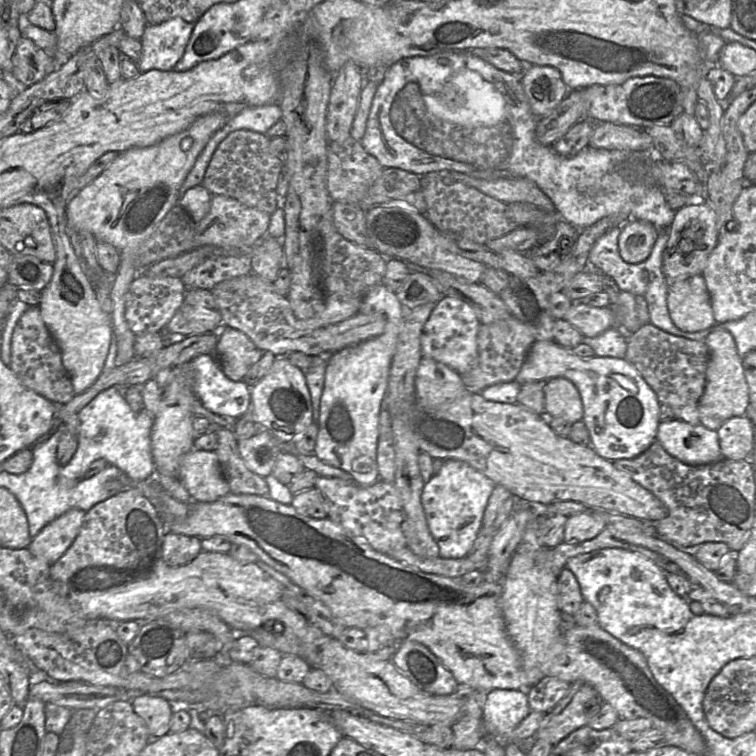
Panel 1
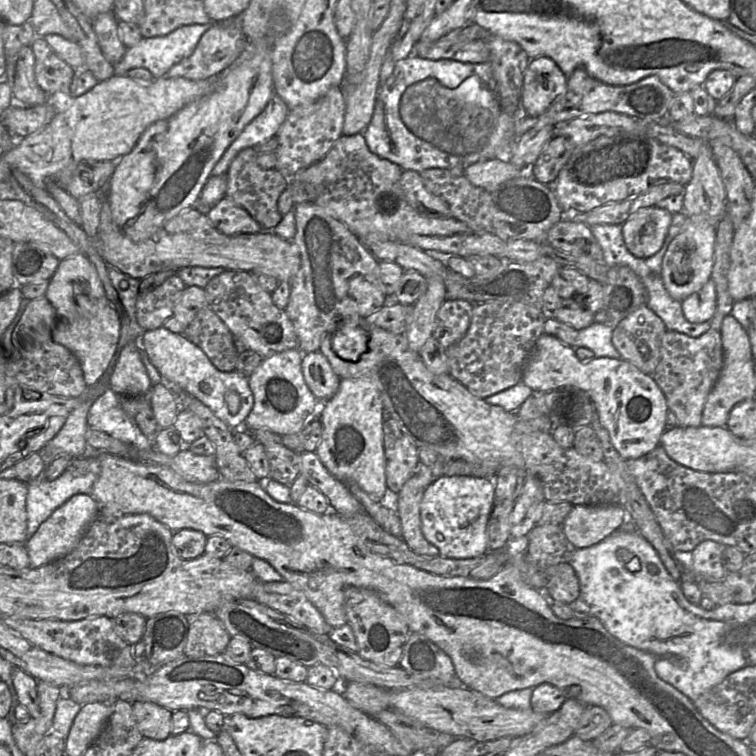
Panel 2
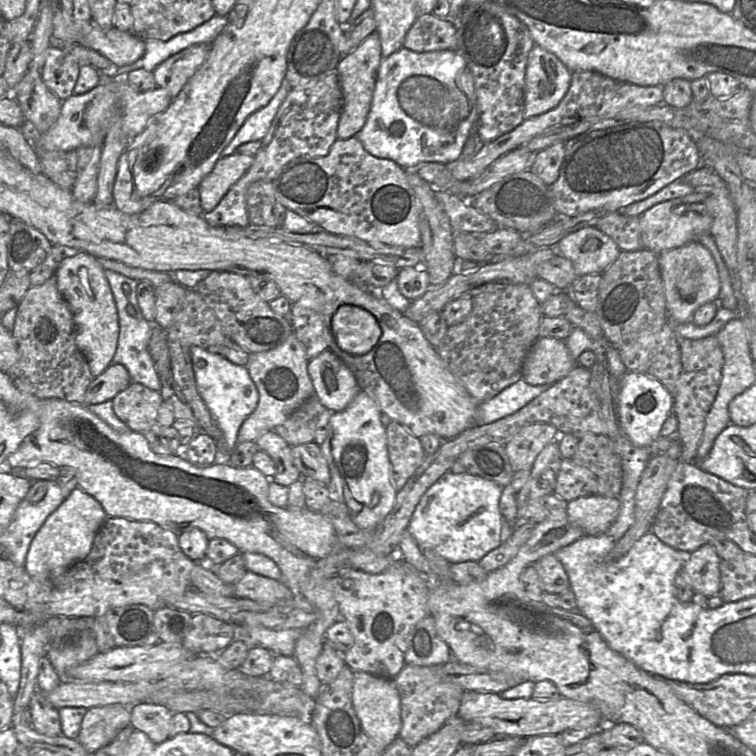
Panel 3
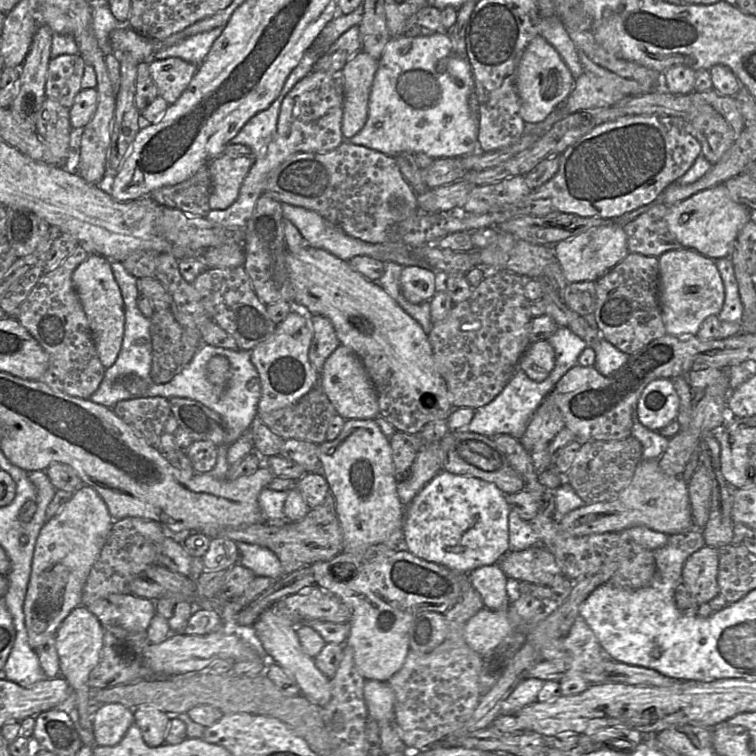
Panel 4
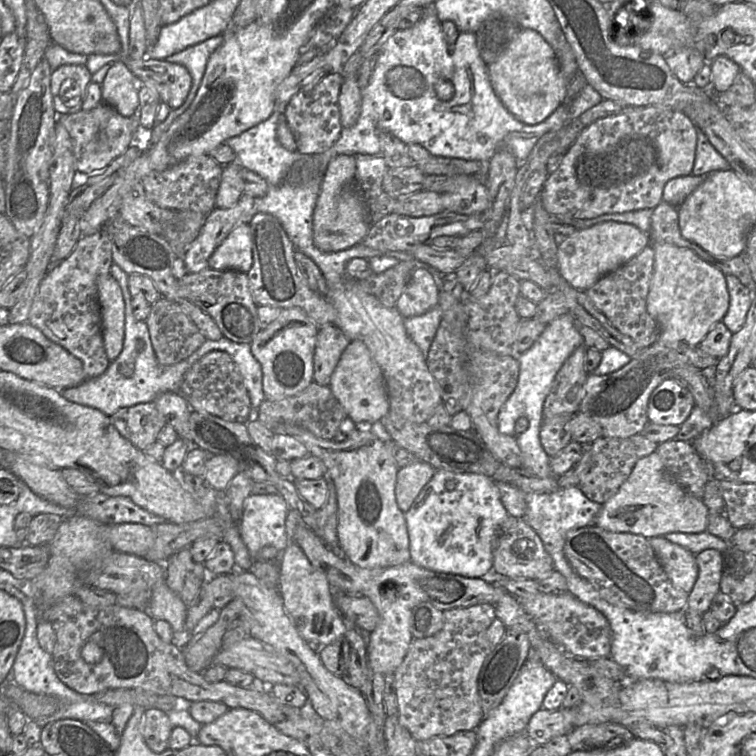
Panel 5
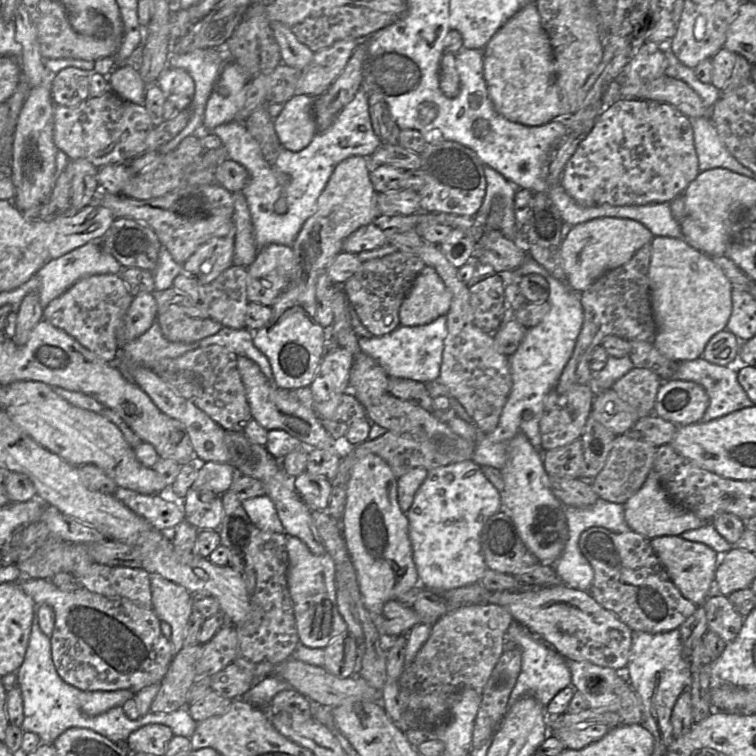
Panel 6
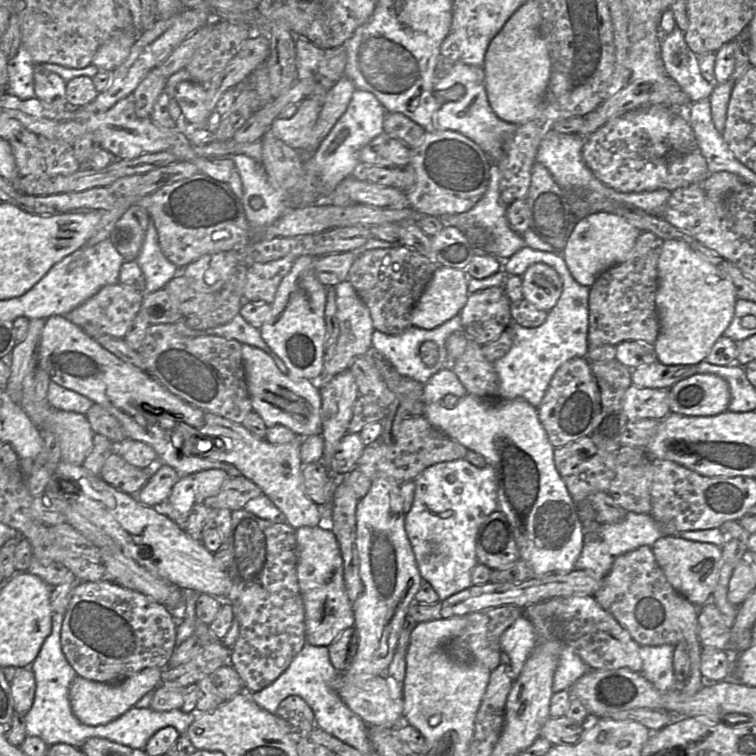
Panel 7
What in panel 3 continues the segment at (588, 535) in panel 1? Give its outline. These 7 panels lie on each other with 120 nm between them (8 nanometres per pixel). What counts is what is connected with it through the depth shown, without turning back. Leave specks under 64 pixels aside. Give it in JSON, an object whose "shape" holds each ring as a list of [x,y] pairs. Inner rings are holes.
{"shape":[[[587,496],[579,497],[568,502],[567,518],[572,523],[580,526],[585,535],[601,535],[605,533],[612,523],[616,520],[621,506],[621,501],[618,497],[604,496]]]}

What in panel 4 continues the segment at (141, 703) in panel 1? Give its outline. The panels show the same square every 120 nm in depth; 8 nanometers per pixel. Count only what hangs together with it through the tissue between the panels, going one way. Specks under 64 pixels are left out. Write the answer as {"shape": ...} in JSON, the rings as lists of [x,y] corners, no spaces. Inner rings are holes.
{"shape":[[[139,706],[134,709],[134,722],[140,728],[145,742],[150,747],[158,747],[165,743],[170,721],[177,715],[155,707]]]}

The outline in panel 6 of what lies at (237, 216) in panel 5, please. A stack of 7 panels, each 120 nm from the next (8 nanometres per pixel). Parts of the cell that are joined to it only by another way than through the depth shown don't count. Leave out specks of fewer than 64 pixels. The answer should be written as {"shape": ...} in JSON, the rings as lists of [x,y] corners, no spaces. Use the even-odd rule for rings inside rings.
{"shape":[[[235,226],[222,237],[212,237],[201,244],[183,264],[184,274],[195,277],[200,284],[214,281],[233,264]]]}

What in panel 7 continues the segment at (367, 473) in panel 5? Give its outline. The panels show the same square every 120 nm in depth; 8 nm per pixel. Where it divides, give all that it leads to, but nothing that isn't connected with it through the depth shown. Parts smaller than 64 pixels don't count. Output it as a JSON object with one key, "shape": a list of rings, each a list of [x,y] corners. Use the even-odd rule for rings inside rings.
{"shape":[[[242,344],[241,353],[252,409],[261,416],[266,427],[281,424],[302,438],[321,434],[321,396],[318,383],[281,372],[271,356],[258,347]],[[376,478],[368,493],[358,501],[356,547],[362,592],[354,602],[353,626],[358,634],[358,647],[349,669],[339,674],[385,676],[394,658],[400,633],[407,624],[408,610],[424,581],[405,530],[405,518],[400,484],[392,479]]]}

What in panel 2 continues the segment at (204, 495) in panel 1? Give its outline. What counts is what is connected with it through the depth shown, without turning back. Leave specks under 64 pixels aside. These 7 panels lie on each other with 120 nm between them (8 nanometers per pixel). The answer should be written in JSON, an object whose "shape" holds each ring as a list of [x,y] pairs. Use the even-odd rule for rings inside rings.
{"shape":[[[189,450],[179,451],[169,465],[185,480],[194,483],[209,483],[220,478],[216,456],[197,455]]]}

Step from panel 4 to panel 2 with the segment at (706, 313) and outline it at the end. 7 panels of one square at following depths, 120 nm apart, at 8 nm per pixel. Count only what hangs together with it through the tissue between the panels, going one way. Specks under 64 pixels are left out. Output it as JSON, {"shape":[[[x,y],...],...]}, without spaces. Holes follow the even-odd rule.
{"shape":[[[688,217],[682,230],[669,244],[662,259],[661,276],[664,287],[671,298],[681,302],[691,294],[699,291],[710,279],[714,264],[714,246],[716,226],[702,217]]]}

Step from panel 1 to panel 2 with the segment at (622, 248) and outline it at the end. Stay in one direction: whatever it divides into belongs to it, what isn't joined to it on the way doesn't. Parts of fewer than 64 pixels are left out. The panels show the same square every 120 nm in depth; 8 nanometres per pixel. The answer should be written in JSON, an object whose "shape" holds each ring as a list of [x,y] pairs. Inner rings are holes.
{"shape":[[[651,206],[639,209],[623,223],[622,235],[629,252],[637,258],[648,258],[662,247],[673,214]]]}

